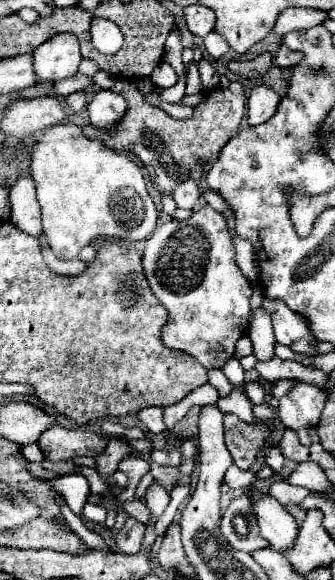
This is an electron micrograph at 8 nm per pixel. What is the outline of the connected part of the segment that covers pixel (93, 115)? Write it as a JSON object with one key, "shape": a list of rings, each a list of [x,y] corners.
{"shape":[[[101,90],[101,92],[93,94],[93,98],[87,106],[87,112],[89,112],[91,124],[95,124],[101,130],[111,130],[125,116],[127,100],[117,92]]]}

